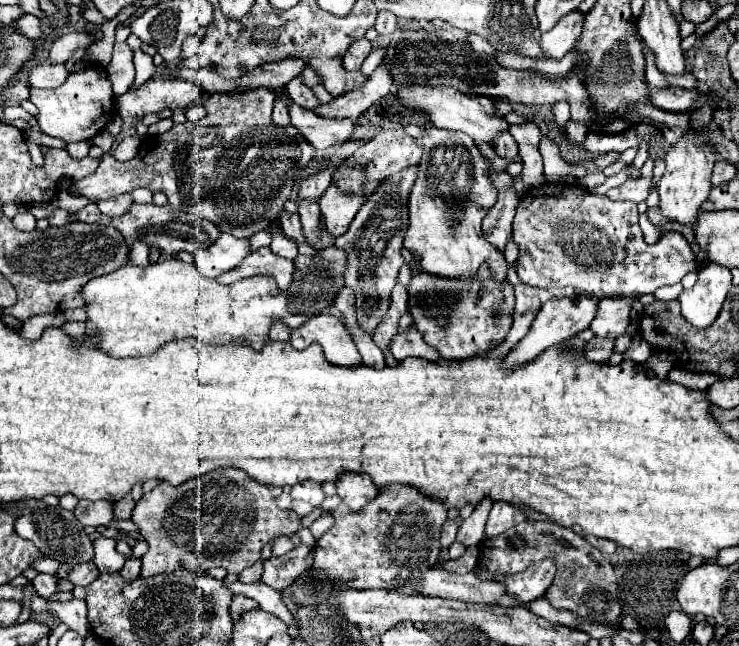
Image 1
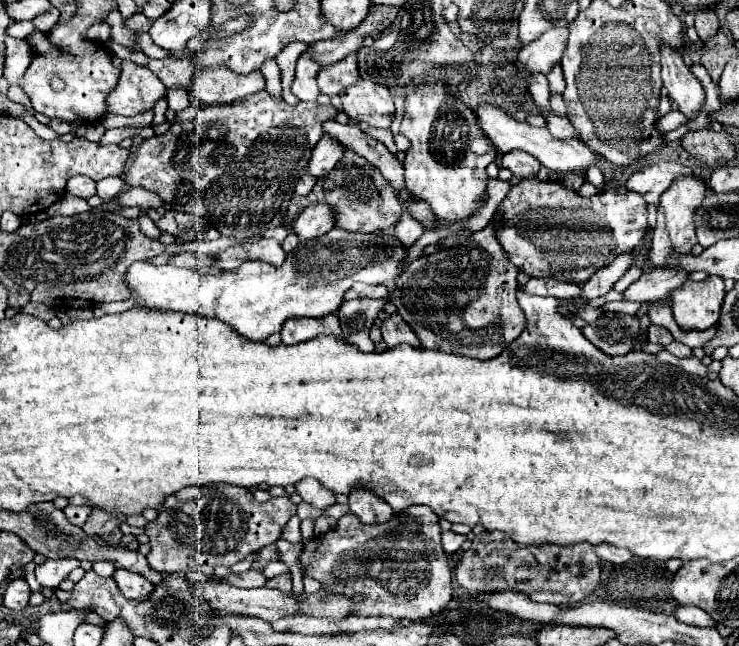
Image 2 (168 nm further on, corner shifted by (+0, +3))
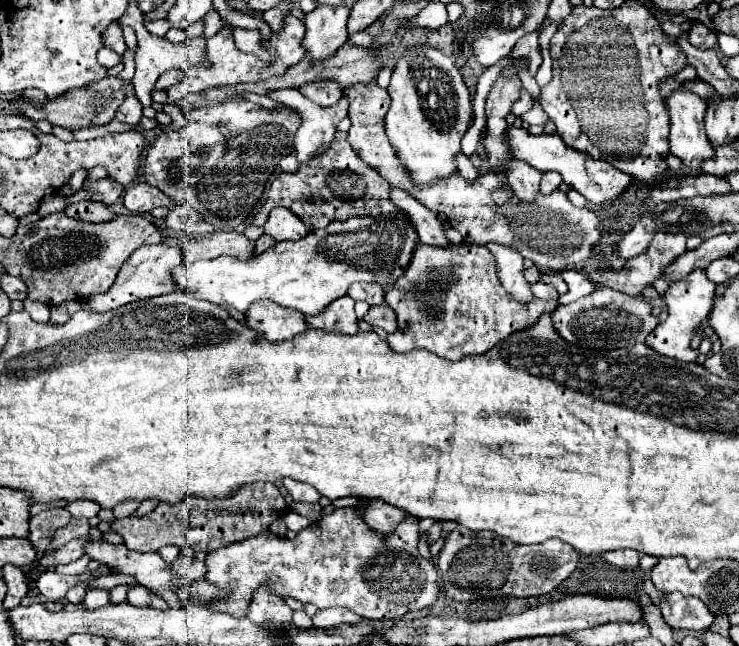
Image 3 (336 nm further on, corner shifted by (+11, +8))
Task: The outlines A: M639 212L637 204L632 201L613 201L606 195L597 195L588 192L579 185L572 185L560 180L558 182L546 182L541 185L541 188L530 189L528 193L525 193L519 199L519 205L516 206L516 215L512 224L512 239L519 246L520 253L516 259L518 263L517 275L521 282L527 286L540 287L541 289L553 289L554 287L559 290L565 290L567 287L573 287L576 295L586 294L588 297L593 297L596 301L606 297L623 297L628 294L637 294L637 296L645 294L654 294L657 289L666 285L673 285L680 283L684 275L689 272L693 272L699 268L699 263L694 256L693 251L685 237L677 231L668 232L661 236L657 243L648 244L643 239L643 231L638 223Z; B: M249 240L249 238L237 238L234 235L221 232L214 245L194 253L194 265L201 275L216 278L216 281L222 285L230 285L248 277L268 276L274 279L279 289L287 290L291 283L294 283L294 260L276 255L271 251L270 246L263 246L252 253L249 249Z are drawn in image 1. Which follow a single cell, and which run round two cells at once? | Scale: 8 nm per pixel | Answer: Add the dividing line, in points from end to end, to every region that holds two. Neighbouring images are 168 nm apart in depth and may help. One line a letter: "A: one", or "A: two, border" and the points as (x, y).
A: one
B: two, border (249, 251), (238, 264), (215, 277)

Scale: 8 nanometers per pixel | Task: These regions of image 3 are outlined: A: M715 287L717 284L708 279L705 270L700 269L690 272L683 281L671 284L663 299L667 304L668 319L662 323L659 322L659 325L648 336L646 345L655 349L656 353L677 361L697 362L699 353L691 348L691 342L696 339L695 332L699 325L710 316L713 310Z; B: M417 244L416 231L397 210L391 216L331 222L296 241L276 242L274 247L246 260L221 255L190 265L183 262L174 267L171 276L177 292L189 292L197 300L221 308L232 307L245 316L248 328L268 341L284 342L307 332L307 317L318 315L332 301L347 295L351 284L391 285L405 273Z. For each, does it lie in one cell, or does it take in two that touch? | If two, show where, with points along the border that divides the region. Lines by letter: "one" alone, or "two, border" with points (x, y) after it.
A: one
B: two, border (245, 315), (245, 312), (254, 303), (265, 300), (293, 308), (306, 317)

